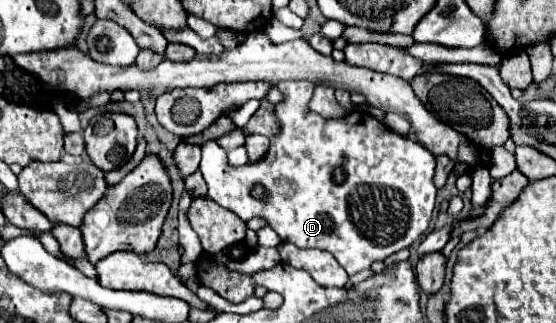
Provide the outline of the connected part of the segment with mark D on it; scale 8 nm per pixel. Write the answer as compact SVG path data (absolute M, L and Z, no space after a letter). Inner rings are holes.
M287 80L279 84L279 90L285 96L285 100L275 106L275 114L281 120L281 134L271 138L269 152L259 164L231 168L227 166L225 150L215 140L209 140L201 146L203 158L199 170L207 180L209 196L219 206L235 212L241 220L263 216L283 242L291 242L297 248L327 250L347 274L357 274L375 260L385 260L389 254L409 248L429 228L437 198L437 188L433 184L435 156L419 142L395 134L367 112L353 110L339 120L325 120L319 114L309 112L307 104L315 88L311 83L309 80ZM255 182L267 188L269 196L265 202L251 196L249 190Z

